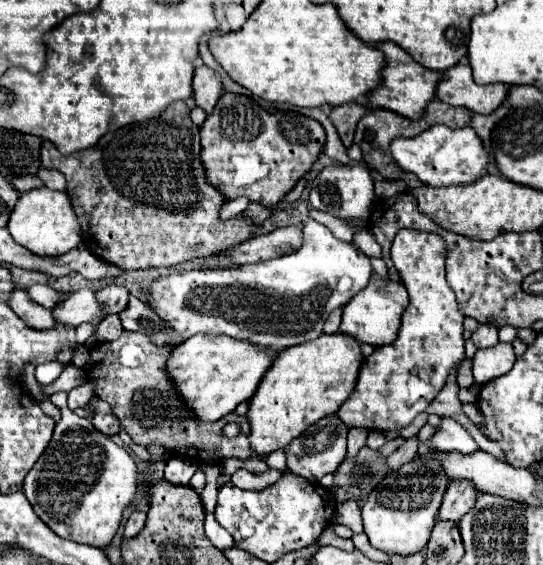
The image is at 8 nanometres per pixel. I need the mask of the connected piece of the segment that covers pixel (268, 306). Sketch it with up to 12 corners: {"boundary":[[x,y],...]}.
{"boundary":[[308,220],[300,250],[152,282],[172,334],[280,352],[366,288],[370,258]]}

